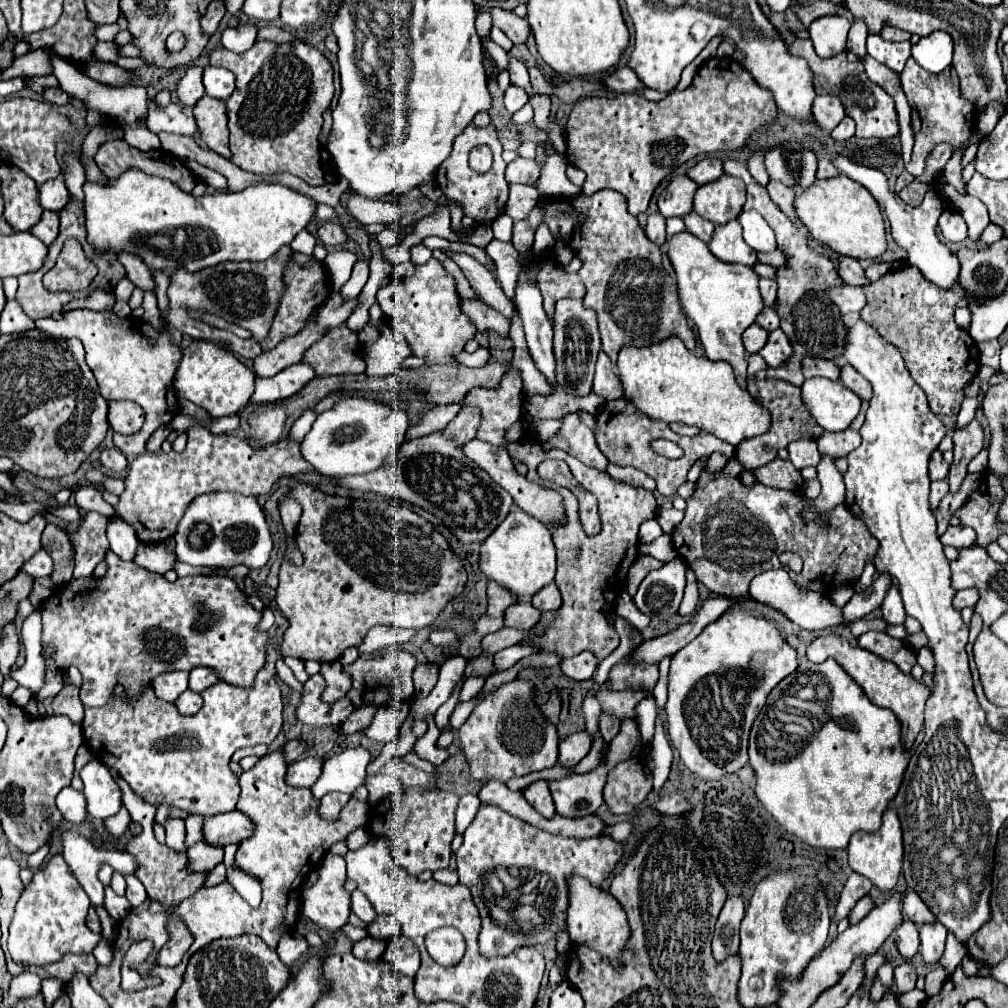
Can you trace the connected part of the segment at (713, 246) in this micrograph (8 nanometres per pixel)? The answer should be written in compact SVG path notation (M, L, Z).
M731 220L723 226L715 226L713 238L709 242L709 250L723 262L737 262L745 266L753 266L757 262L757 252L751 246L747 246L741 236L739 220Z

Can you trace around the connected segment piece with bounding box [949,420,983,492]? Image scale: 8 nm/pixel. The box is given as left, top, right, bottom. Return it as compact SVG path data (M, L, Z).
M977 420L969 422L967 426L959 428L955 434L953 434L953 452L955 452L955 458L953 458L953 464L951 464L951 470L949 470L949 486L951 486L951 492L957 492L963 478L967 476L967 464L969 460L979 454L983 450L983 428Z

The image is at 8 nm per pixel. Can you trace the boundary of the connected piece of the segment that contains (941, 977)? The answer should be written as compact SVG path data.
M937 966L931 974L927 974L925 976L925 992L927 992L927 996L939 994L945 980L947 980L947 974L945 974L945 970L941 970L941 966Z

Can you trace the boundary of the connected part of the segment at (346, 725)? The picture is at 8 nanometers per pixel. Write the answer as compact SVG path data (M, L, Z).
M361 706L361 708L357 708L357 710L341 724L343 734L353 734L353 732L363 730L365 726L369 726L373 714L375 714L375 708L373 708L373 706Z

